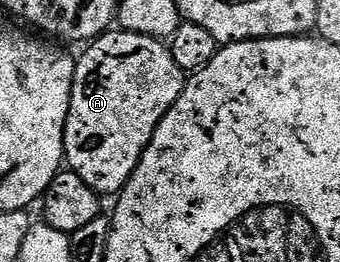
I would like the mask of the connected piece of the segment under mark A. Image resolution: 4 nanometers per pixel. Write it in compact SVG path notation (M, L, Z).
M110 29L88 43L84 50L85 55L77 58L69 115L65 121L65 162L98 196L117 196L129 183L163 116L167 116L185 90L187 74L175 64L172 49L162 39L130 30Z

